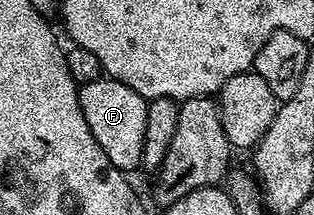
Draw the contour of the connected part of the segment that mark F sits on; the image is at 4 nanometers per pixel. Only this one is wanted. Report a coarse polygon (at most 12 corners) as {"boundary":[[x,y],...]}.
{"boundary":[[101,77],[79,88],[82,117],[116,168],[141,166],[144,99]]}

